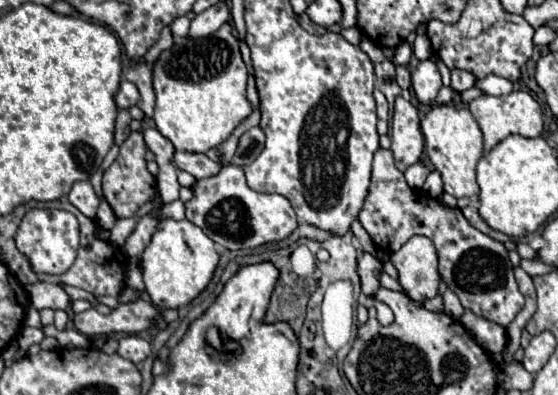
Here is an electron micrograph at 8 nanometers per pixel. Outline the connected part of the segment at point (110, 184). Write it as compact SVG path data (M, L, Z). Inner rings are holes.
M141 130L131 132L129 138L125 140L125 144L121 144L121 152L119 152L117 160L103 174L103 194L107 196L107 202L111 204L117 218L135 216L137 210L145 202L153 200L153 196L157 194L157 180L147 170L145 152L147 152L147 146L145 146L145 140L143 140L143 132Z

